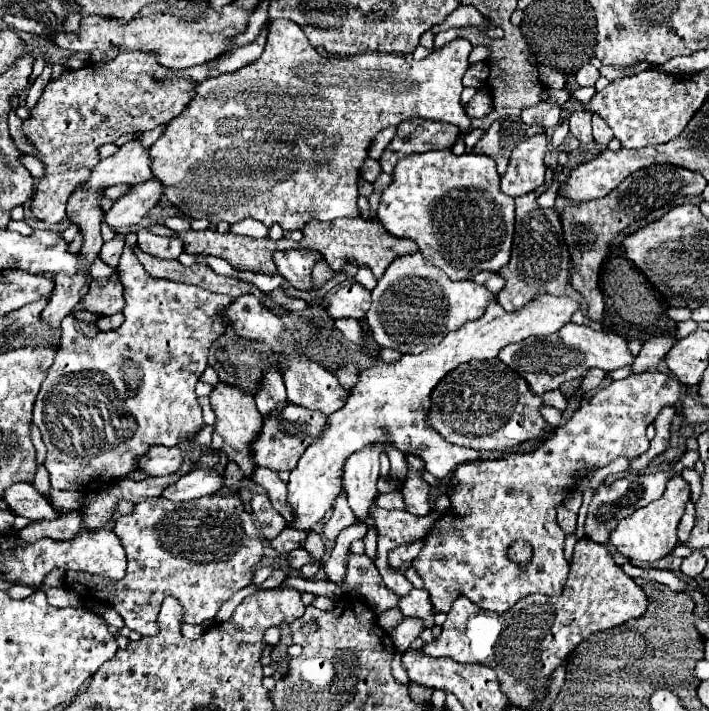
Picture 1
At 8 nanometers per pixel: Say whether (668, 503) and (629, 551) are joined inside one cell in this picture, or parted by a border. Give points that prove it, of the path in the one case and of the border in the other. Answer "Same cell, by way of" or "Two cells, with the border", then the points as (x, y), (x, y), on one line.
Same cell, by way of (640, 549)

